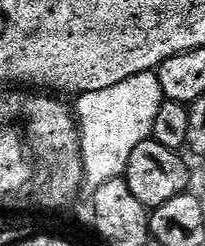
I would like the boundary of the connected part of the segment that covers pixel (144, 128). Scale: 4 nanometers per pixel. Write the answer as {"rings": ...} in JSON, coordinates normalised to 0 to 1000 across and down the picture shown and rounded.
{"rings":[[[756,293],[654,301],[654,317],[576,333],[576,350],[517,350],[517,366],[459,366],[366,394],[361,467],[390,512],[390,606],[410,659],[400,780],[415,801],[444,805],[478,756],[600,720],[634,675],[634,626],[654,626],[693,577],[741,565],[751,488],[771,480],[771,447],[790,447],[800,411],[790,350]]]}

